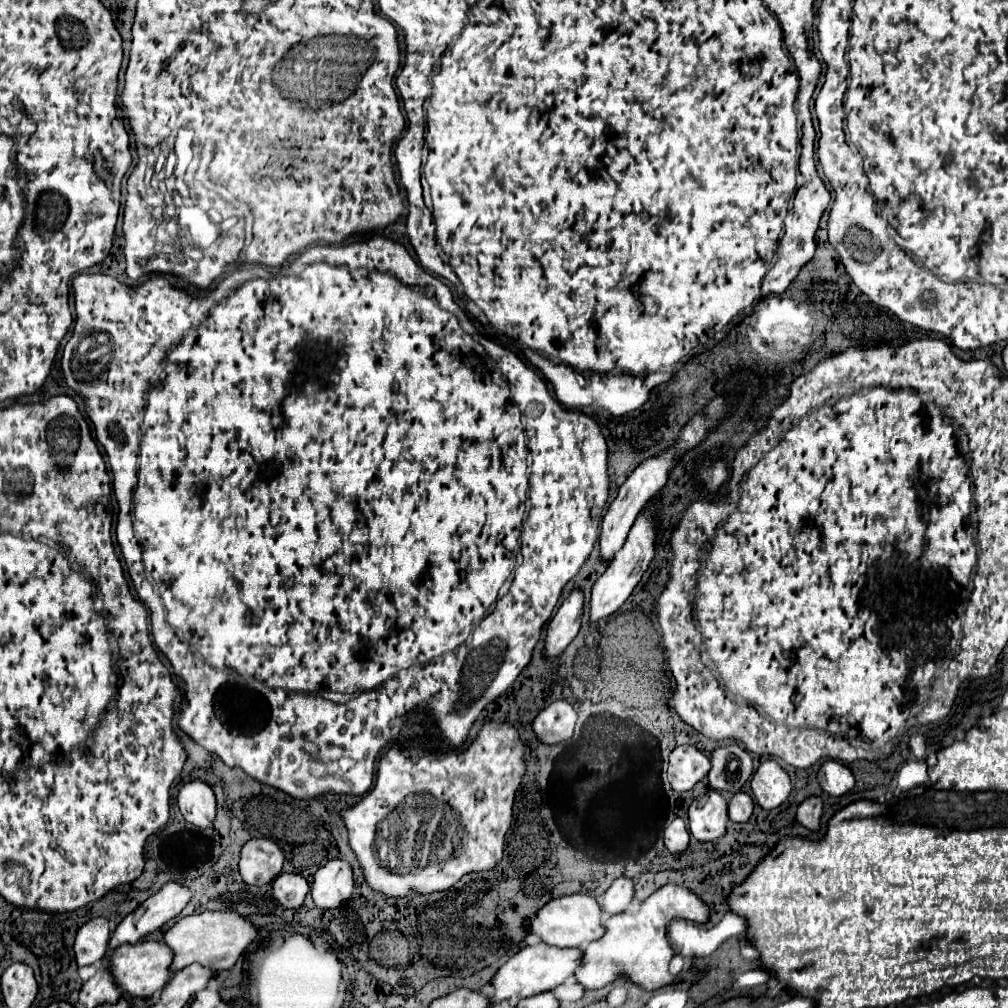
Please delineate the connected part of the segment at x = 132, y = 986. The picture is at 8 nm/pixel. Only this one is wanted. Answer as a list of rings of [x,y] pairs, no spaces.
[[[141,940],[137,944],[123,944],[111,954],[111,974],[119,984],[121,992],[139,998],[149,998],[155,992],[161,992],[163,986],[171,980],[171,960],[173,950],[167,948],[167,944],[163,942]]]

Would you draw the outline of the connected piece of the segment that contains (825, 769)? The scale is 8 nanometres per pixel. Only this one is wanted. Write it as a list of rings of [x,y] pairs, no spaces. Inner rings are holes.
[[[829,760],[821,766],[819,774],[819,784],[821,788],[831,794],[831,796],[843,796],[845,792],[849,792],[855,786],[855,778],[851,774],[851,770],[835,760]]]

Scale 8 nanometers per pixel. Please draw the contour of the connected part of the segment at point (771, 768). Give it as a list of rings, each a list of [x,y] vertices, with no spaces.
[[[763,760],[751,778],[751,788],[757,804],[765,810],[773,810],[789,798],[791,780],[775,760]]]

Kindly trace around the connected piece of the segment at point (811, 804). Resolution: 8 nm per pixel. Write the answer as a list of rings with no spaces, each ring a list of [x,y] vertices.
[[[811,796],[811,798],[807,798],[799,806],[799,810],[797,810],[797,822],[803,824],[805,828],[817,832],[821,828],[821,824],[819,824],[821,822],[821,814],[823,814],[823,802],[821,802],[821,798]]]

